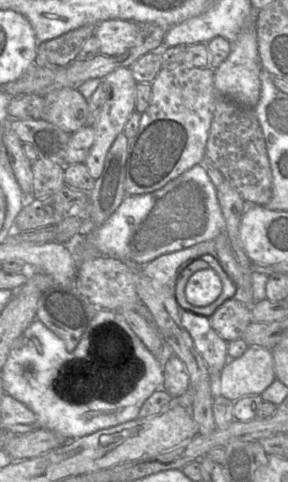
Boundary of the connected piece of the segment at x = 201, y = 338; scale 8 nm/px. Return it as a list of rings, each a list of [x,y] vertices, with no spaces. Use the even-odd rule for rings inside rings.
[[[181,310],[180,318],[209,371],[218,375],[228,361],[228,342],[211,327],[208,317]]]

